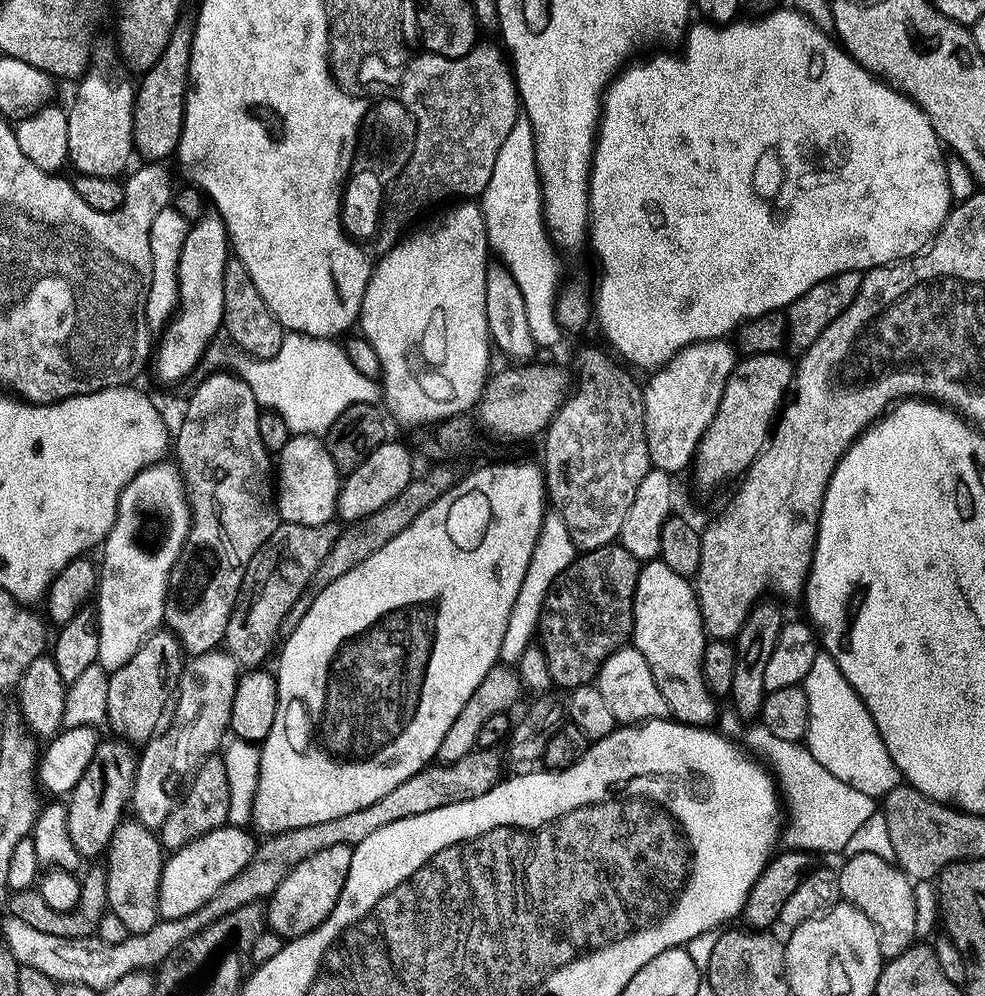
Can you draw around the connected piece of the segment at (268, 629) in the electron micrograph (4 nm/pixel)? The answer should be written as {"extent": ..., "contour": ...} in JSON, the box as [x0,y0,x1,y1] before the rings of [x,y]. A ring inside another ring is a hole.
{"extent":[223,523,341,670],"contour":[[[281,523],[266,538],[266,542],[250,558],[244,572],[244,587],[234,602],[234,610],[226,622],[223,647],[236,660],[237,665],[251,670],[263,665],[264,659],[277,647],[276,636],[281,635],[282,618],[286,610],[311,585],[314,570],[322,566],[322,558],[330,554],[330,546],[340,537],[341,529],[335,523],[322,526],[298,526]]]}

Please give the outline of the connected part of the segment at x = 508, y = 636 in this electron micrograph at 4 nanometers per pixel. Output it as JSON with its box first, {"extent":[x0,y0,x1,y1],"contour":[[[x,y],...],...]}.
{"extent":[500,510,578,665],"contour":[[[554,510],[545,511],[540,537],[534,546],[534,554],[530,554],[530,566],[526,566],[526,578],[522,578],[522,590],[518,590],[518,598],[514,598],[514,610],[510,610],[510,622],[506,622],[506,634],[502,634],[500,660],[505,665],[515,665],[523,651],[533,643],[546,594],[558,574],[562,574],[562,570],[566,570],[566,566],[570,566],[577,555],[578,549],[570,538],[566,522],[562,522],[562,518]]]}

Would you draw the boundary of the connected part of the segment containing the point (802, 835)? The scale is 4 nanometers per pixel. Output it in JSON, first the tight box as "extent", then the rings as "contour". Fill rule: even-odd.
{"extent":[717,706,877,854],"contour":[[[730,706],[725,708],[717,715],[717,731],[728,740],[741,744],[774,771],[787,814],[782,832],[783,845],[791,851],[809,854],[816,854],[816,851],[824,854],[843,853],[849,839],[864,826],[870,816],[877,813],[877,799],[859,793],[854,787],[846,785],[846,782],[839,781],[834,774],[819,765],[818,760],[810,754],[803,743],[792,743],[777,738],[766,729],[764,723],[747,723],[734,708]]]}

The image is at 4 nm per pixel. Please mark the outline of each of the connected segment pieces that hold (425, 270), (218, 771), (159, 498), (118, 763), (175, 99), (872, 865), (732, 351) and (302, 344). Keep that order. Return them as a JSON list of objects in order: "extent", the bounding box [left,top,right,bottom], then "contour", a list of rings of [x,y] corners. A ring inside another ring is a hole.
[{"extent":[358,202,490,426],"contour":[[[460,202],[458,205],[448,211],[438,222],[434,223],[431,228],[424,228],[421,232],[416,232],[413,236],[405,235],[403,239],[393,245],[391,249],[375,261],[371,269],[368,285],[362,298],[360,307],[360,319],[358,321],[359,331],[374,346],[378,354],[380,363],[380,380],[384,384],[384,404],[388,407],[387,415],[396,416],[400,424],[408,424],[413,420],[416,424],[428,424],[435,426],[442,420],[449,420],[452,416],[463,417],[464,411],[475,409],[484,385],[488,383],[490,367],[488,368],[488,348],[490,349],[490,339],[486,320],[486,274],[490,262],[490,247],[488,243],[488,231],[484,215],[480,209],[479,203]]]},{"extent":[158,754,230,853],"contour":[[[213,754],[206,757],[202,766],[194,774],[179,800],[166,814],[166,822],[158,829],[161,848],[174,853],[182,846],[210,834],[228,824],[230,814],[230,777],[226,774],[226,762],[223,755]]]},{"extent":[98,463,191,674],"contour":[[[175,463],[149,464],[124,488],[116,521],[102,545],[104,561],[98,564],[98,663],[105,672],[111,674],[126,666],[138,646],[161,627],[168,579],[191,524],[188,494]]]},{"extent":[66,738,138,858],"contour":[[[104,738],[99,741],[86,772],[66,796],[68,806],[66,830],[70,830],[70,842],[74,842],[74,850],[78,850],[82,858],[103,857],[107,853],[112,835],[125,817],[132,799],[138,759],[137,749],[127,740],[111,739]]]},{"extent":[132,18,194,162],"contour":[[[181,18],[176,21],[174,30],[170,34],[170,42],[166,42],[166,50],[162,50],[162,58],[154,62],[154,66],[139,77],[134,88],[132,102],[132,143],[135,151],[144,155],[148,162],[164,162],[167,156],[180,147],[180,135],[184,129],[184,106],[190,91],[190,65],[192,63],[192,33],[194,24],[191,19]]]},{"extent":[838,850,916,954],"contour":[[[869,850],[847,857],[838,868],[840,895],[854,905],[876,928],[880,939],[880,950],[884,954],[895,954],[911,948],[916,936],[916,892],[909,880],[887,855]]]},{"extent":[643,339,738,474],"contour":[[[727,339],[702,340],[699,344],[691,344],[684,348],[663,368],[653,371],[648,380],[648,385],[643,385],[644,393],[644,425],[646,426],[646,446],[650,450],[652,467],[679,474],[693,463],[696,448],[702,434],[710,426],[718,406],[722,402],[722,394],[730,374],[736,369],[738,352]]]},{"extent":[235,336,354,434],"contour":[[[306,336],[297,339],[285,338],[282,346],[278,350],[278,354],[274,354],[274,358],[266,358],[265,360],[254,360],[243,354],[237,355],[235,375],[241,380],[245,380],[250,386],[250,390],[254,390],[254,398],[259,402],[261,409],[277,412],[280,420],[289,429],[292,434],[324,434],[327,433],[330,425],[338,419],[342,414],[342,410],[350,407],[354,400],[348,397],[348,388],[342,381],[336,377],[336,372],[332,368],[328,368],[328,356],[322,349],[316,348],[318,344],[317,337]]]}]

